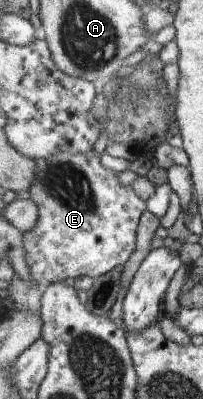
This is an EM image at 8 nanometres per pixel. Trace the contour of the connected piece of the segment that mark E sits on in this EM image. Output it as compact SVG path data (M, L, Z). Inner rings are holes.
M93 150L88 154L62 151L35 160L35 181L28 191L30 198L38 205L39 219L32 230L23 233L23 237L33 278L42 289L53 282L78 276L101 277L117 266L126 264L136 248L136 232L140 218L147 210L146 201L134 192L132 185L120 184L118 173L107 169L101 156Z

